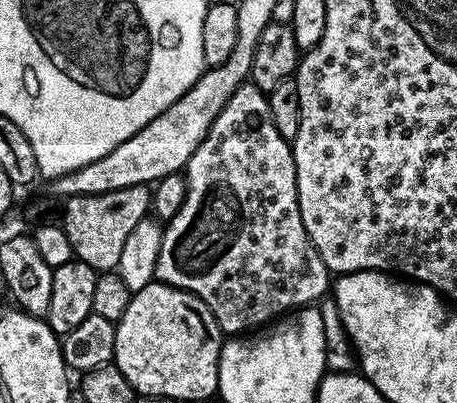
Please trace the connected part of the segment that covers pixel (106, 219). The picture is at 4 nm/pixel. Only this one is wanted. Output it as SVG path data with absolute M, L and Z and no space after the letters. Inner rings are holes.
M146 186L117 189L100 195L74 195L66 200L67 212L61 225L73 245L75 258L89 265L97 273L111 273L121 261L121 248L137 221L148 218L151 211L151 191Z

